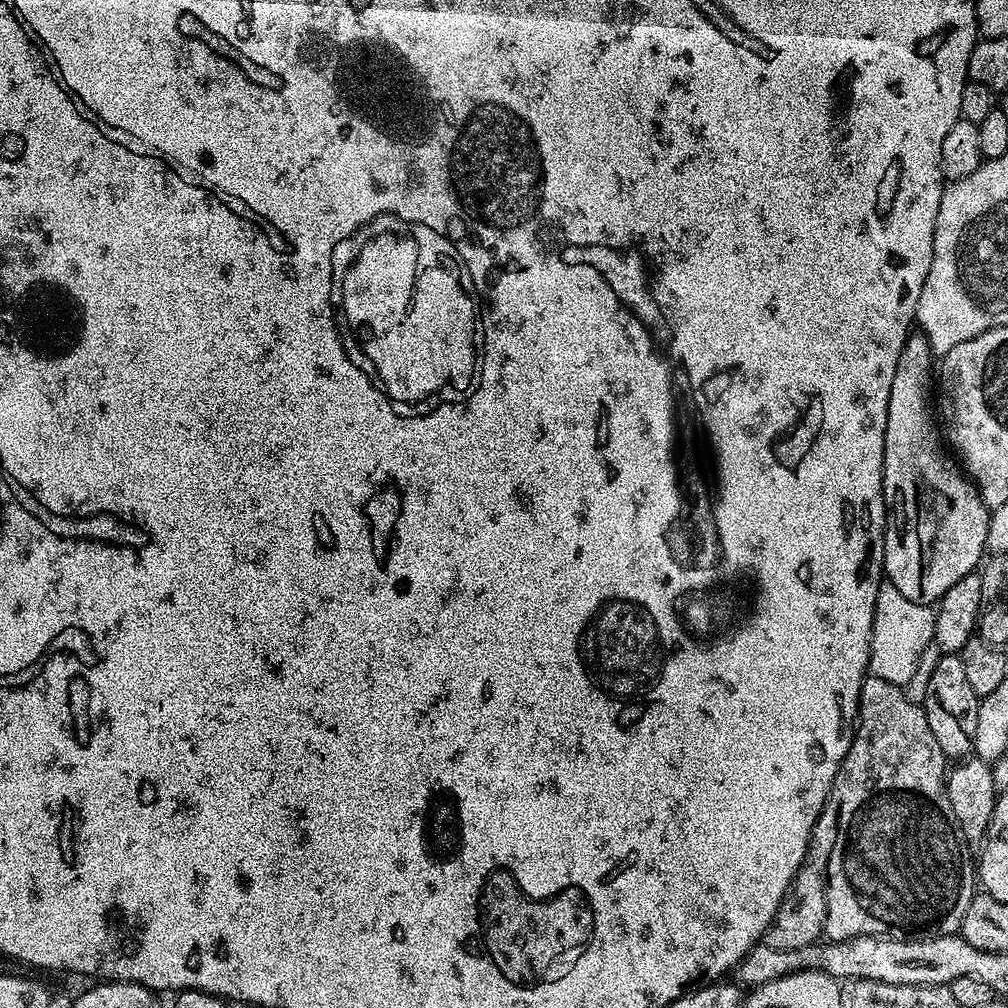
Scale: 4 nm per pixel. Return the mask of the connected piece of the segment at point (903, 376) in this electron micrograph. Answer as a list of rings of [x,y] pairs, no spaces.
[[[912,334],[902,346],[898,370],[894,370],[894,382],[890,385],[890,406],[886,414],[884,506],[888,510],[888,519],[884,526],[884,576],[887,583],[902,590],[902,594],[906,594],[910,602],[929,606],[940,601],[946,590],[950,590],[950,586],[958,582],[958,578],[966,578],[971,572],[977,571],[978,565],[986,556],[990,515],[976,485],[942,447],[942,436],[934,419],[934,408],[933,405],[932,408],[928,405],[931,396],[933,399],[934,353],[927,336]]]

